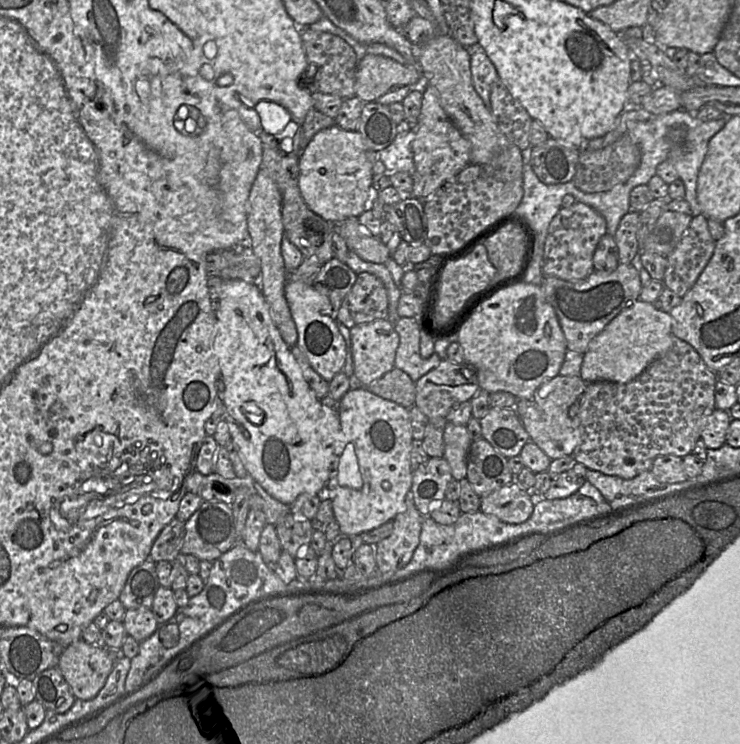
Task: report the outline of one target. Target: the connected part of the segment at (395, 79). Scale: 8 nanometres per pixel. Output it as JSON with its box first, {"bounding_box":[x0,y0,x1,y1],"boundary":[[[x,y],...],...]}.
{"bounding_box":[355,54,423,103],"boundary":[[[367,54],[357,64],[355,95],[367,103],[377,100],[392,87],[421,87],[423,81],[417,64],[401,64],[385,56]]]}

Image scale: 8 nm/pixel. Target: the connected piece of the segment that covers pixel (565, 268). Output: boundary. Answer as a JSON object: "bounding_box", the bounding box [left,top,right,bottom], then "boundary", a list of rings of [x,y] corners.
{"bounding_box":[542,202,606,281],"boundary":[[[575,202],[569,207],[562,207],[548,227],[542,260],[543,275],[566,281],[585,279],[595,270],[593,254],[598,242],[606,233],[604,217],[590,206]]]}

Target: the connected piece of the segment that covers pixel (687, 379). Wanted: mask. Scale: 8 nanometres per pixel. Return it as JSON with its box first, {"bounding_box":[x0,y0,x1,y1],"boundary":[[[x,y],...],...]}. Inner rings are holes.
{"bounding_box":[573,334,717,479],"boundary":[[[672,334],[672,342],[666,353],[654,360],[638,377],[627,383],[616,383],[610,381],[588,382],[583,394],[580,397],[579,407],[579,430],[580,442],[574,449],[573,456],[576,462],[586,466],[591,470],[600,471],[607,475],[619,476],[624,479],[630,479],[643,471],[650,471],[653,461],[660,455],[675,455],[681,458],[691,453],[696,441],[700,438],[701,430],[707,417],[715,409],[715,384],[717,374],[710,370],[700,355],[687,342],[677,338]]]}

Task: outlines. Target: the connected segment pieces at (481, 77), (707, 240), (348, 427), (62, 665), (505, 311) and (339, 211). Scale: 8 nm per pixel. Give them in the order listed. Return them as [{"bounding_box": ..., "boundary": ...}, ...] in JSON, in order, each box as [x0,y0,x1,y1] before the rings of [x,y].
[{"bounding_box":[467,42,499,110],"boundary":[[[478,42],[467,47],[467,51],[470,56],[473,87],[481,97],[486,108],[490,110],[490,90],[493,82],[499,78],[497,71],[485,50]]]},{"bounding_box":[664,214,715,298],"boundary":[[[702,214],[694,216],[676,247],[666,256],[664,287],[682,298],[709,262],[715,243],[707,218]]]},{"bounding_box":[326,383,413,537],"boundary":[[[355,383],[338,403],[341,428],[350,443],[343,450],[340,460],[333,464],[339,471],[336,480],[330,479],[326,487],[330,492],[334,519],[340,526],[341,534],[349,537],[359,536],[393,521],[397,514],[404,511],[406,496],[412,487],[413,436],[409,409],[373,394],[366,387]]]},{"bounding_box":[57,639,114,700],"boundary":[[[82,639],[65,646],[57,666],[71,687],[75,698],[81,700],[90,700],[98,694],[113,667],[114,664],[108,656],[107,648],[90,645]]]},{"bounding_box":[457,281,567,399],"boundary":[[[525,281],[502,289],[483,302],[461,327],[457,342],[463,349],[463,363],[472,364],[477,369],[481,389],[489,393],[510,392],[517,399],[531,397],[543,382],[557,376],[567,351],[566,339],[557,314],[547,301],[542,286]]]},{"bounding_box":[298,125,378,224],"boundary":[[[337,125],[317,132],[298,160],[298,187],[307,207],[324,220],[339,224],[348,218],[358,218],[369,210],[372,199],[373,165],[378,159],[378,152],[370,150],[358,131],[346,131]]]}]

